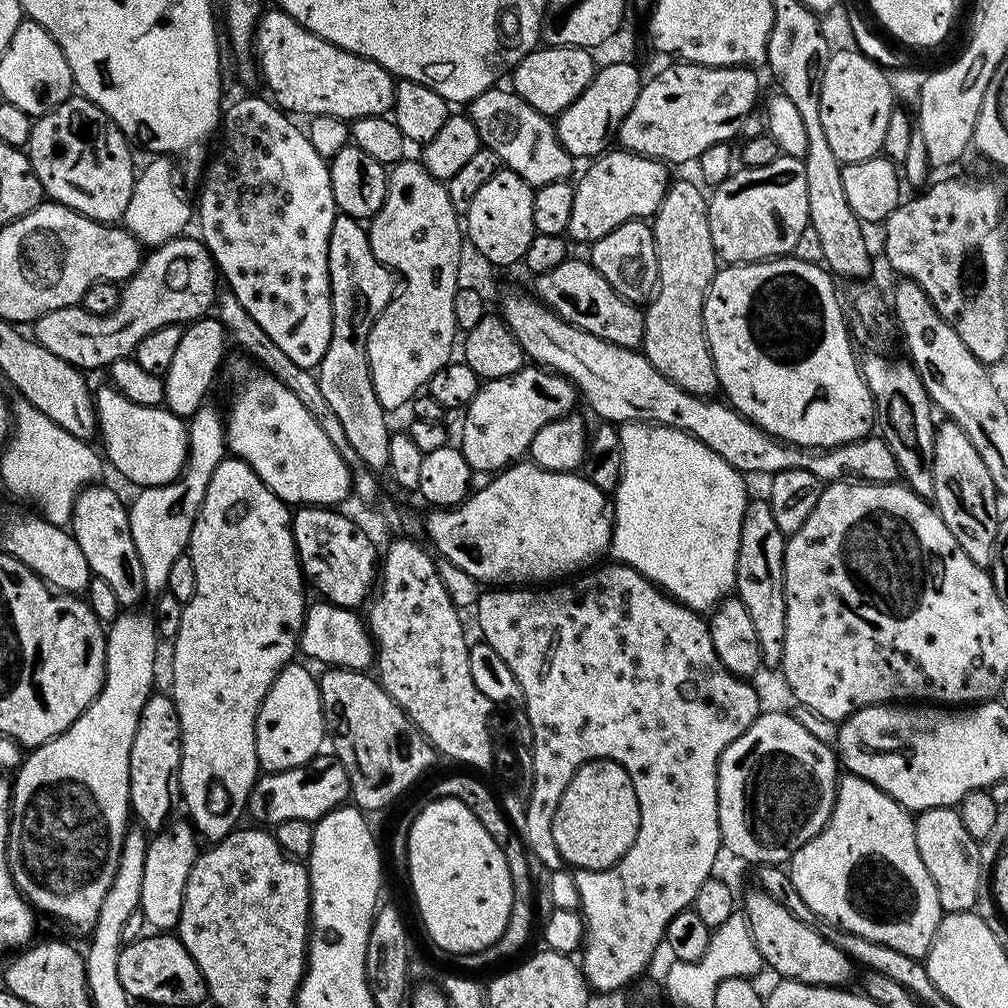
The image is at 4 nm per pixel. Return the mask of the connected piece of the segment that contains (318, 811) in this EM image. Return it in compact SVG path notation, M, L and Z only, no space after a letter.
M321 754L312 761L311 764L303 764L297 768L290 770L282 770L281 772L270 772L261 775L257 779L254 795L250 801L250 816L252 812L253 821L260 822L265 816L272 826L286 822L287 820L310 820L318 821L328 812L333 812L336 808L341 807L349 799L348 791L348 775L339 760L329 758L327 755Z

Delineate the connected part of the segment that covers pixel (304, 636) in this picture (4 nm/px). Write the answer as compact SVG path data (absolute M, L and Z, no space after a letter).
M319 603L307 605L304 624L300 628L299 651L324 664L320 666L349 668L355 672L371 669L374 664L374 641L361 613L351 608L339 608L336 604Z

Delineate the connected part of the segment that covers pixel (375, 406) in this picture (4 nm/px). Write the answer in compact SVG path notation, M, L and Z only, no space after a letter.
M343 214L337 215L330 232L327 269L330 270L332 326L330 345L316 372L319 390L340 421L354 452L367 468L380 474L388 467L392 432L388 428L389 413L378 402L372 385L368 339L374 322L378 322L392 297L397 295L398 280L392 269L374 258L367 229Z

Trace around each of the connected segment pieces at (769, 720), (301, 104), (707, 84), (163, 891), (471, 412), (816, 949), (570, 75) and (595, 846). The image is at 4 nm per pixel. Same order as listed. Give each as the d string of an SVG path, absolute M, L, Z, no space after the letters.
M761 711L760 716L750 726L750 730L746 730L746 734L742 734L742 738L730 742L730 746L726 746L726 750L720 756L720 765L718 766L718 822L720 823L720 839L723 847L727 851L729 848L734 855L741 856L742 859L756 864L755 866L766 864L780 866L791 861L793 854L803 844L810 842L810 838L814 838L828 825L828 819L836 805L836 787L840 784L841 775L837 753L829 745L818 742L818 738L814 738L814 734L810 734L806 730L806 726L802 726L802 722L796 720L795 715L788 713L787 716L784 712Z
M279 10L271 11L265 11L256 25L254 56L258 61L259 75L272 91L271 99L285 113L305 112L305 117L308 118L330 114L334 118L342 118L349 122L371 116L388 116L391 113L397 86L391 72L378 66L378 62L367 60L365 56L347 52L326 42L322 37L306 30L294 18L290 18L290 14Z
M672 62L669 68L664 68L652 81L650 79L643 85L641 92L638 94L637 101L634 102L633 109L626 114L625 120L621 123L618 133L618 142L621 149L636 153L639 156L648 156L650 159L661 160L668 166L674 164L684 164L687 160L692 162L699 161L702 150L706 150L709 146L715 144L723 144L725 142L735 141L735 136L741 135L745 124L749 123L750 115L756 108L756 99L760 96L760 80L755 76L753 69L748 66L737 66L734 68L715 68L714 66L706 66L705 64L689 64L687 62Z
M181 818L180 821L169 823L167 826L160 829L159 832L155 833L148 841L148 849L146 850L146 870L142 870L142 898L140 899L140 907L138 909L139 915L145 916L150 923L153 924L153 929L156 930L172 930L177 927L180 923L180 911L182 910L182 894L184 893L184 887L186 886L186 878L190 874L190 870L194 866L198 855L198 847L196 848L196 840L198 841L198 833L195 828L192 827L191 823L187 819Z
M525 366L506 378L485 380L481 383L475 398L463 409L464 425L460 428L460 441L458 441L460 452L472 467L473 473L495 474L507 468L509 464L517 463L534 442L534 434L538 434L542 426L569 415L575 409L572 407L575 406L576 400L578 404L577 390L565 376L559 376L558 373L539 366Z
M753 890L748 897L743 897L742 911L748 917L750 934L754 938L754 946L764 959L765 965L777 972L777 977L786 980L797 980L807 984L827 984L829 986L844 986L852 976L853 961L847 954L838 950L822 934L812 929L811 924L798 922L786 906L774 902L770 894Z
M537 46L511 69L510 88L543 116L556 118L590 86L597 69L595 58L589 49L574 46Z
M592 759L571 776L551 823L551 837L561 861L581 871L612 868L630 850L641 824L633 779L612 759Z

